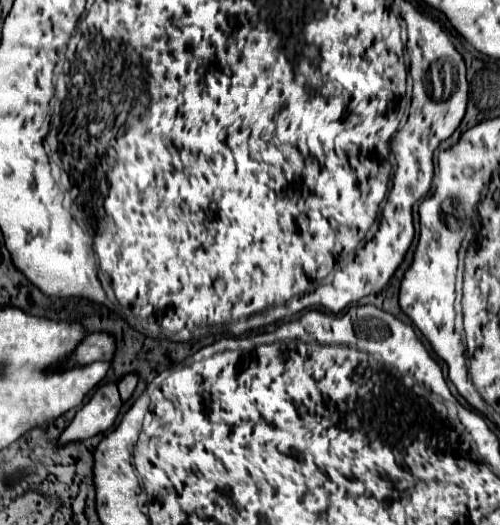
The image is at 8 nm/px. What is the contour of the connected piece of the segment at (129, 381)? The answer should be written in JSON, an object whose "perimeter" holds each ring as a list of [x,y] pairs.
{"perimeter":[[[131,371],[129,375],[125,375],[125,377],[119,381],[117,387],[119,387],[119,393],[121,393],[121,399],[123,399],[123,401],[127,401],[127,399],[131,397],[137,381],[139,381],[139,375],[137,375],[135,371]]]}

